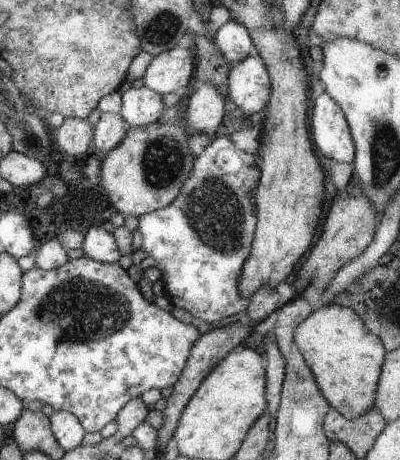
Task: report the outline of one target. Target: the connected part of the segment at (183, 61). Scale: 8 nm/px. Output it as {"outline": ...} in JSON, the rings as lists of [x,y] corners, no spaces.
{"outline":[[[173,48],[157,54],[143,74],[145,88],[161,96],[169,92],[181,92],[193,76],[193,60],[195,58],[189,48]]]}

